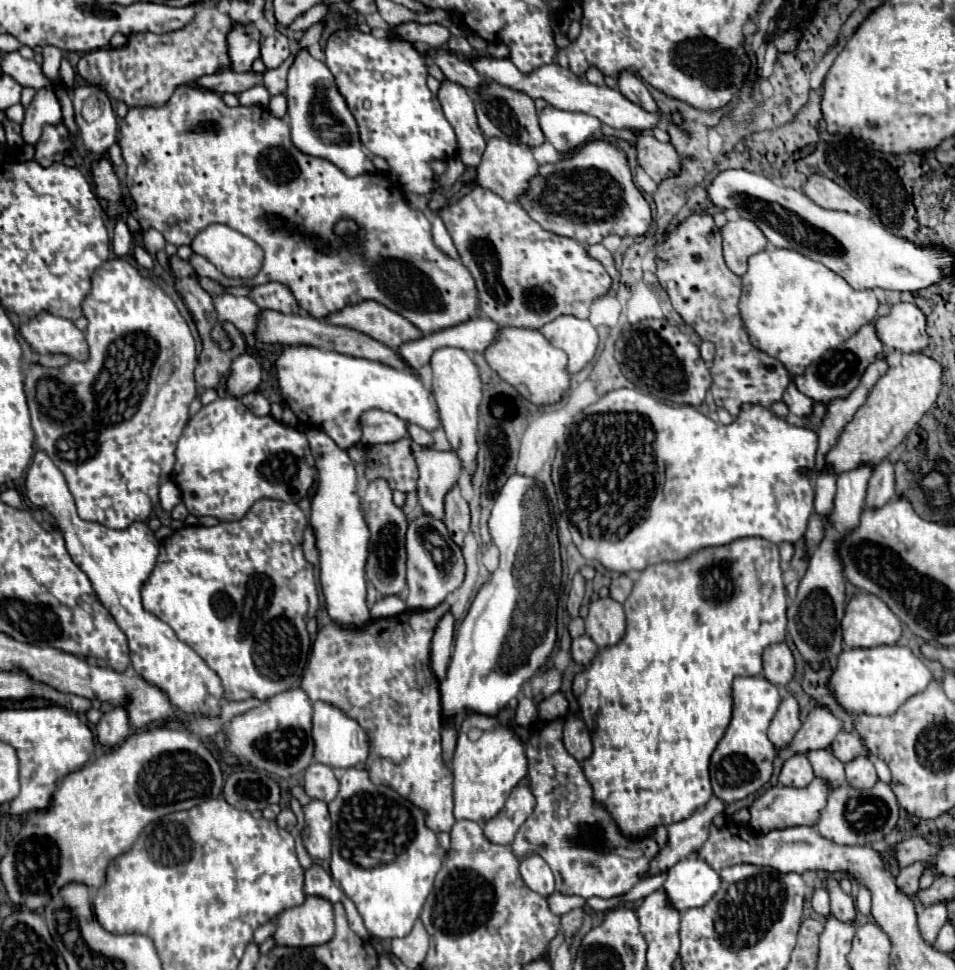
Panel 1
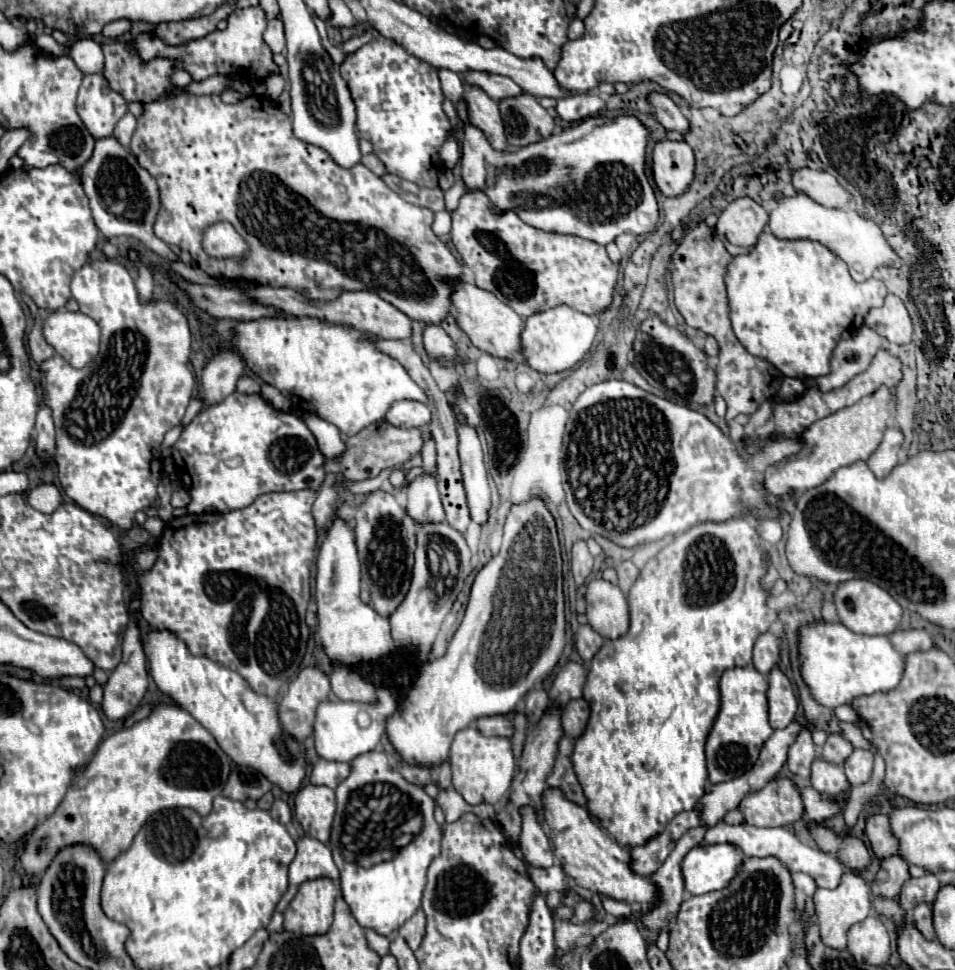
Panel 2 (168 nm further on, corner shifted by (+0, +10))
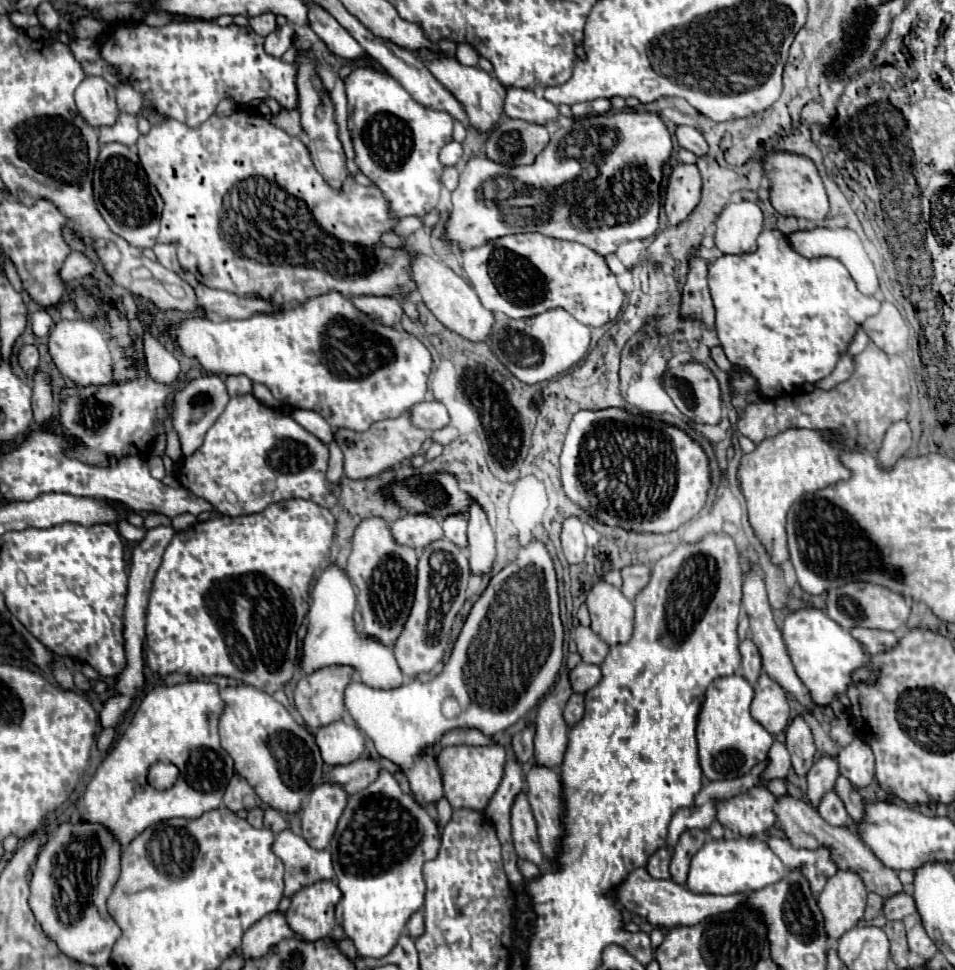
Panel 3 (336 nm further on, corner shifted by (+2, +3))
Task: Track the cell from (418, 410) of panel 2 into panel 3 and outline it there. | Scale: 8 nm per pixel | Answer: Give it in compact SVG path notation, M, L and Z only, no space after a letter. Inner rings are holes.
M422 401L414 405L410 413L412 413L412 421L426 431L436 431L450 423L450 415L446 407L438 401Z

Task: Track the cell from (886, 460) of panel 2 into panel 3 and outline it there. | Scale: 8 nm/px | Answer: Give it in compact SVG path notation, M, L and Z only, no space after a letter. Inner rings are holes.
M896 421L894 425L888 427L888 431L884 435L884 443L882 443L880 451L876 453L876 457L886 469L890 469L906 453L906 449L910 445L912 445L912 431L910 431L908 423Z

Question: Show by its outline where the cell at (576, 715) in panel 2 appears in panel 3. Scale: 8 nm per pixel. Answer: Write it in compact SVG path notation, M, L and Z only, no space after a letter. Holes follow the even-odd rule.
M572 693L570 701L566 703L564 709L564 719L568 725L574 725L576 721L580 721L584 715L584 695L582 693Z

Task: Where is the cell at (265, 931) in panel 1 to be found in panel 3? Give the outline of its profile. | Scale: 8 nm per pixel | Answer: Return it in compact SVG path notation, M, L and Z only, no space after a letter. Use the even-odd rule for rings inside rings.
M284 829L282 833L276 835L272 849L286 867L284 875L286 897L292 897L296 891L316 881L334 879L330 853L312 849L302 837L294 835L290 829Z

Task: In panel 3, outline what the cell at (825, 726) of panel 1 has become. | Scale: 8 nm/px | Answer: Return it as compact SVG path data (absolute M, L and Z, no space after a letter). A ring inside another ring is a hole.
M774 741L768 753L768 767L764 771L764 781L768 779L784 779L790 771L790 753L784 743Z

